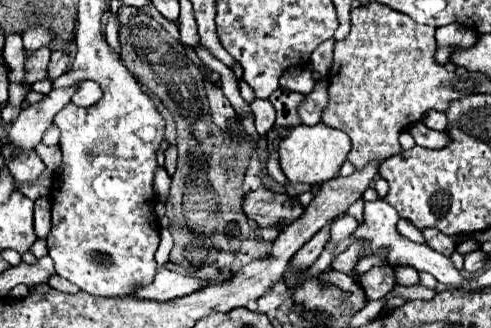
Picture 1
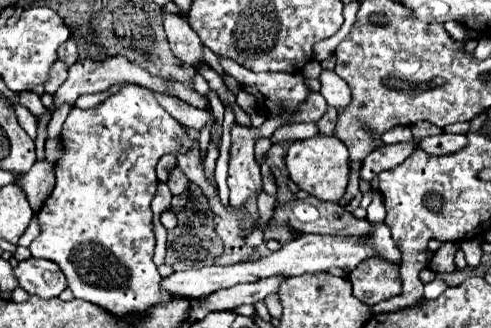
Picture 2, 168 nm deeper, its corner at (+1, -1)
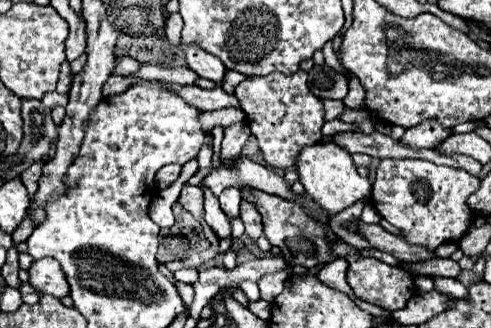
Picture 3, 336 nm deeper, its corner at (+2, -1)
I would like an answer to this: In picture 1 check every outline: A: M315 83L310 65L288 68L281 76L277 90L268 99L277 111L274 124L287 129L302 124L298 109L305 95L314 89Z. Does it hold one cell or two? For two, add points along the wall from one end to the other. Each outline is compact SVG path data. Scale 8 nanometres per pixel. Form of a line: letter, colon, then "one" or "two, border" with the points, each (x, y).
A: two, border (278, 87), (281, 86), (304, 95)

